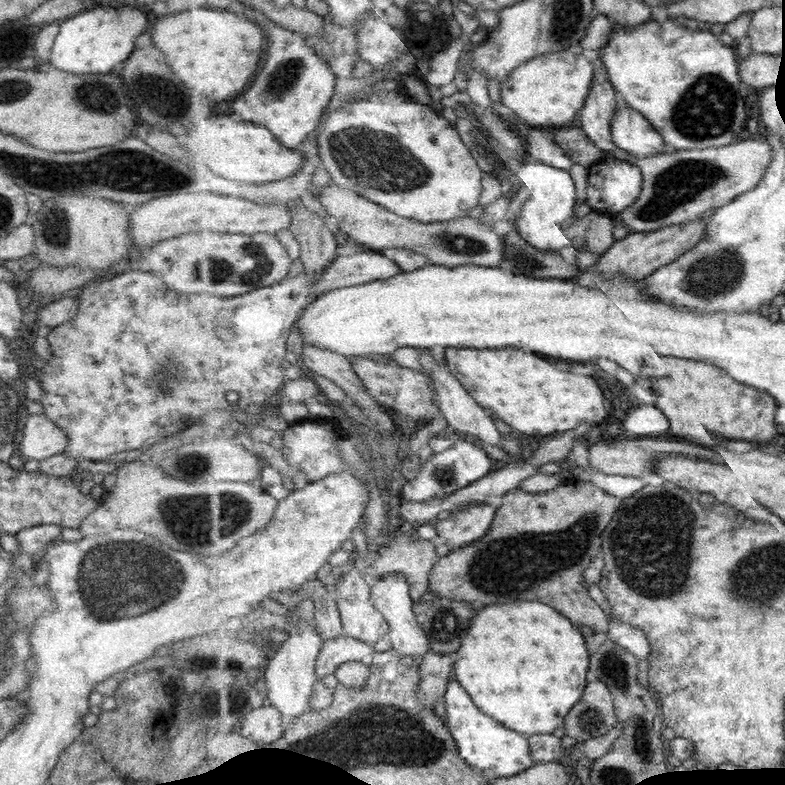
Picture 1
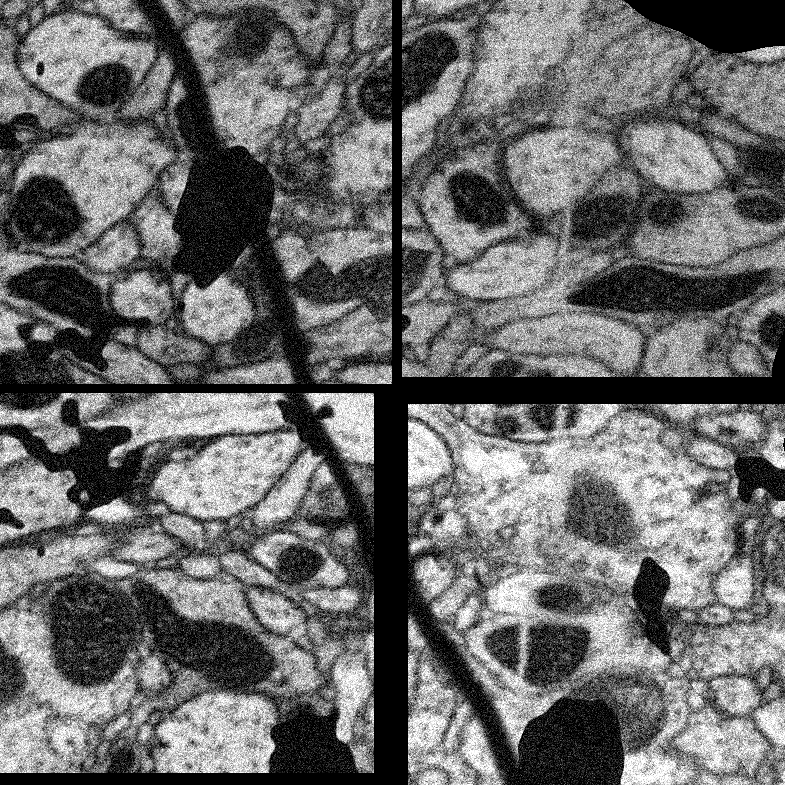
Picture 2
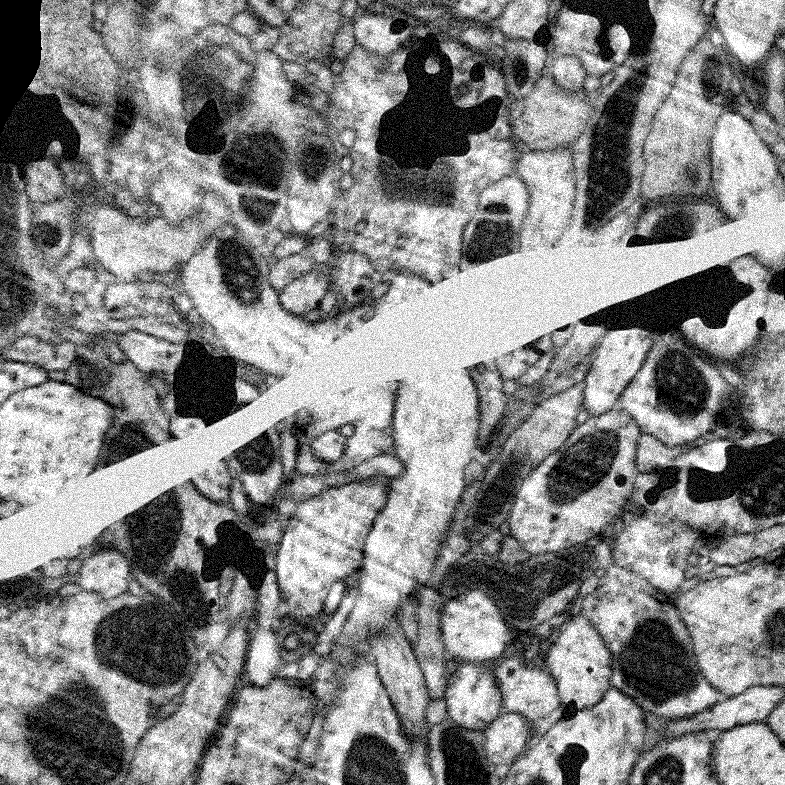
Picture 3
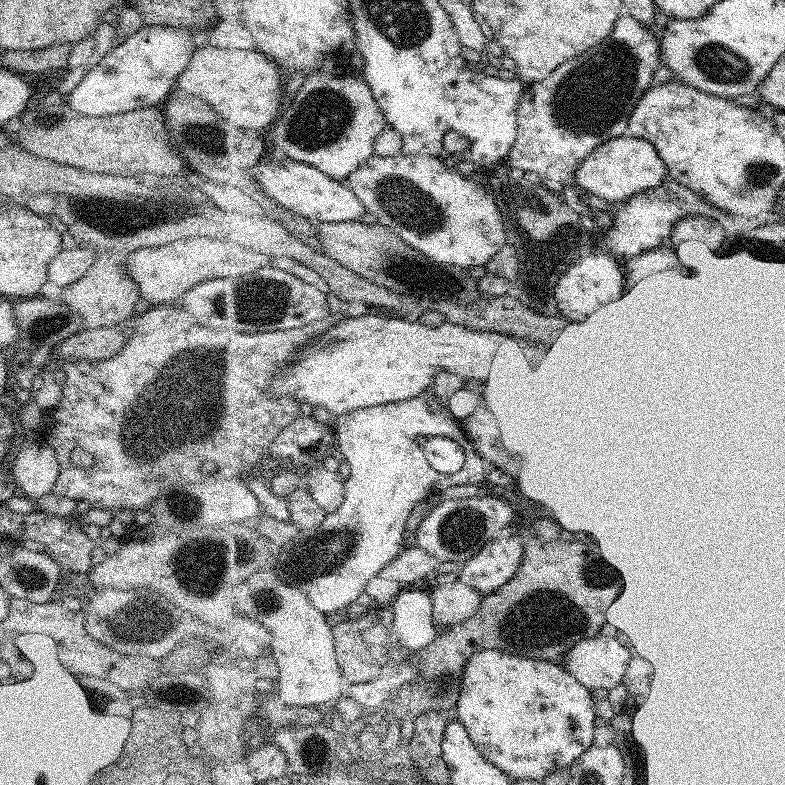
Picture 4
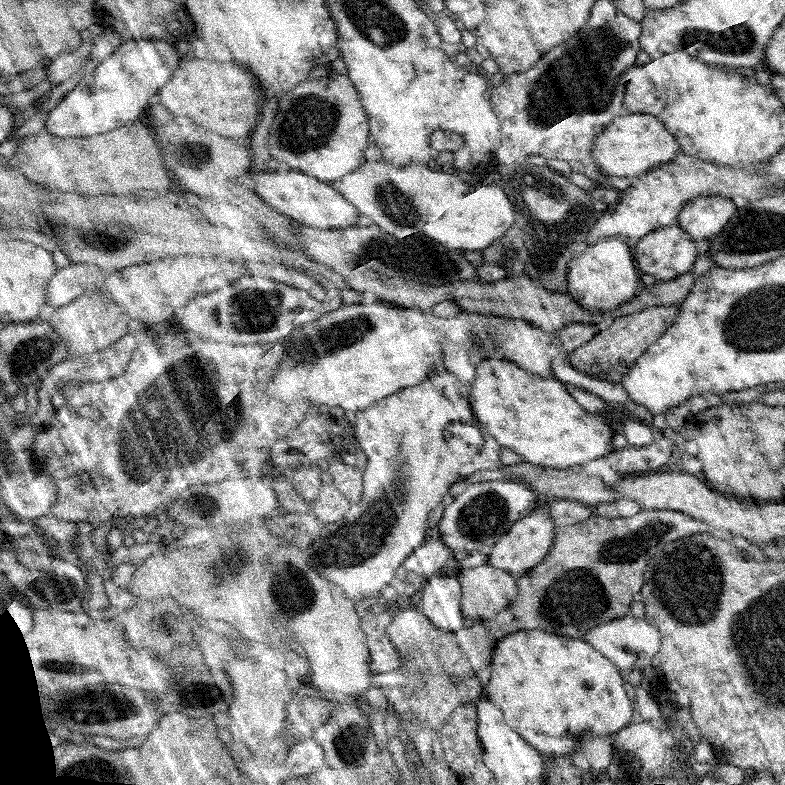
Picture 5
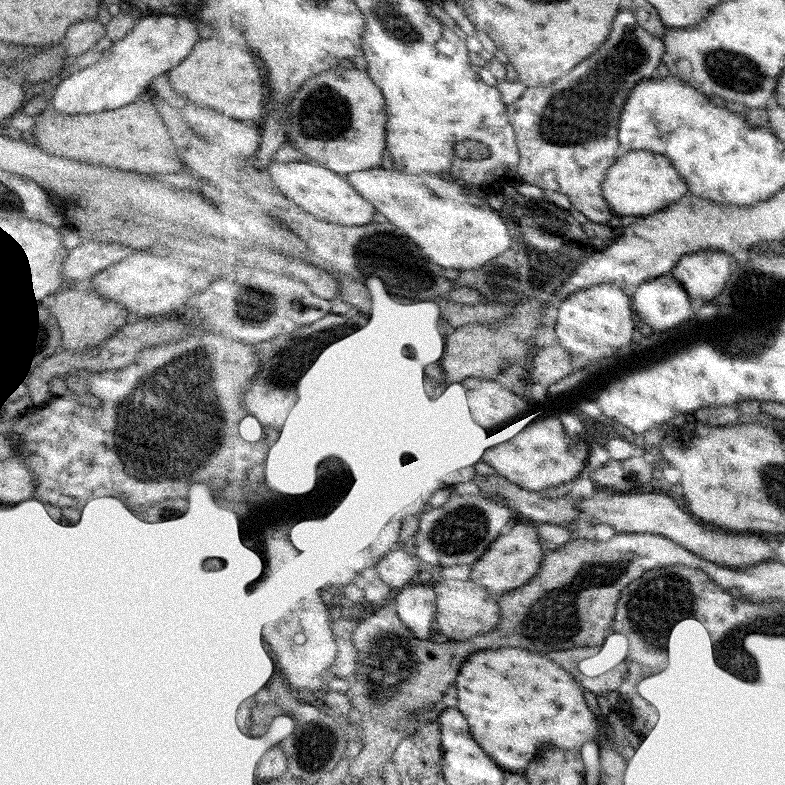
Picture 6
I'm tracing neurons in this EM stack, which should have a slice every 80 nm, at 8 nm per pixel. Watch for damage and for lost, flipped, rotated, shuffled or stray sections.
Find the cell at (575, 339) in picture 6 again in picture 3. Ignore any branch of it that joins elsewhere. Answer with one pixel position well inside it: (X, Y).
(473, 631)

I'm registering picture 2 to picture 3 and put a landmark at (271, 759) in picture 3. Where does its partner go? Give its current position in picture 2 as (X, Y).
(15, 484)

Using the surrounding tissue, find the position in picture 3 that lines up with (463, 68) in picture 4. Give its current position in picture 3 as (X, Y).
(705, 537)

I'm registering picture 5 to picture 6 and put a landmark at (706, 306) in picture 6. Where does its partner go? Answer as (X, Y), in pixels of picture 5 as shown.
(708, 253)

